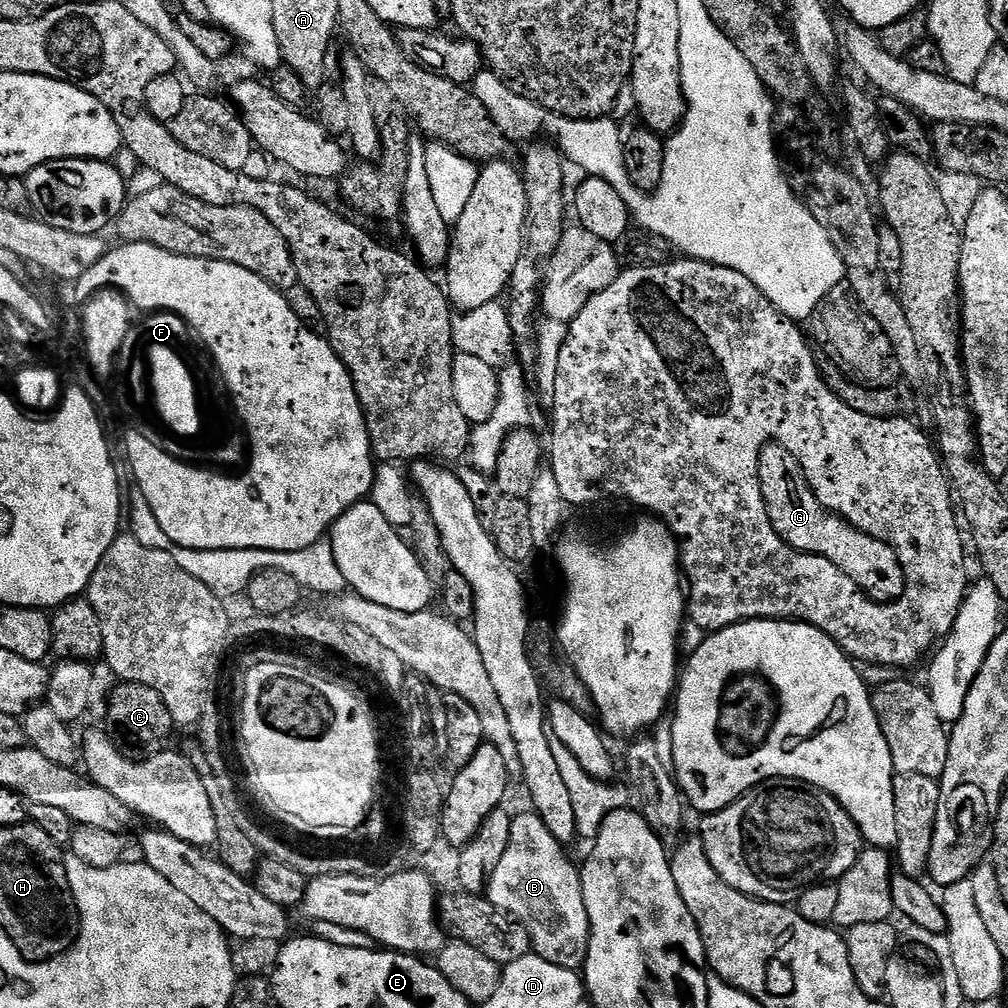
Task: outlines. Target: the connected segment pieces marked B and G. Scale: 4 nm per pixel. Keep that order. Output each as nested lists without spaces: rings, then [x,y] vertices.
[[[527,810],[512,821],[512,837],[498,870],[488,879],[486,899],[499,912],[526,926],[532,936],[535,955],[554,962],[554,966],[583,969],[591,936],[590,918],[582,894],[580,868],[572,865],[565,845],[550,834],[535,811]]]
[[[773,442],[760,451],[758,478],[770,522],[788,545],[834,562],[846,578],[854,578],[859,588],[879,604],[891,604],[903,594],[904,571],[896,551],[873,533],[861,532],[844,517],[824,508],[822,502],[818,502],[816,489],[809,486],[798,458],[794,458],[786,446]]]

